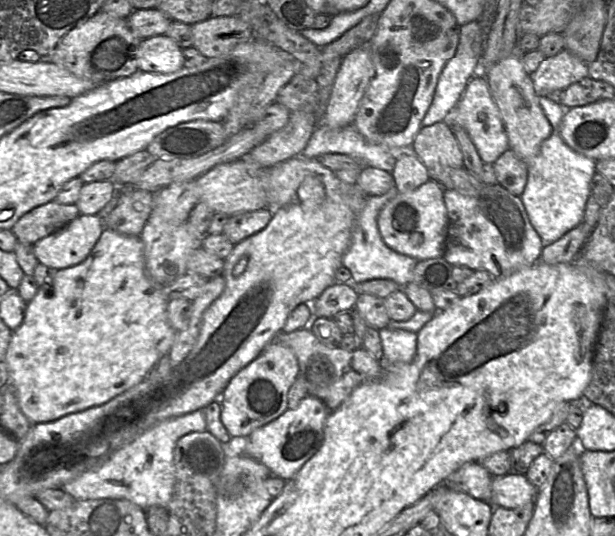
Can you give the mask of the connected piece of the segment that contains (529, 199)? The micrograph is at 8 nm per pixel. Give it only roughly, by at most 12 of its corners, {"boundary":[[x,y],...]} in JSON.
{"boundary":[[540,104],[553,131],[520,197],[546,246],[584,220],[597,160],[561,137],[570,107]]}

